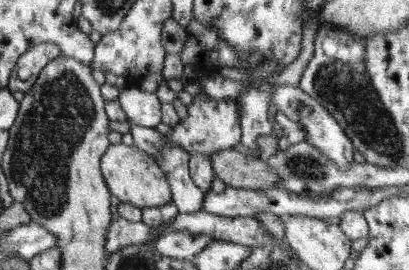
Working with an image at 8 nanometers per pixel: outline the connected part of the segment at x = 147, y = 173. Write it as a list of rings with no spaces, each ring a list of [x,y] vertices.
[[[120,143],[108,148],[100,162],[100,170],[103,171],[112,196],[117,196],[122,203],[130,203],[142,209],[164,206],[172,201],[172,190],[166,173],[160,169],[152,155],[138,149],[136,145]]]

